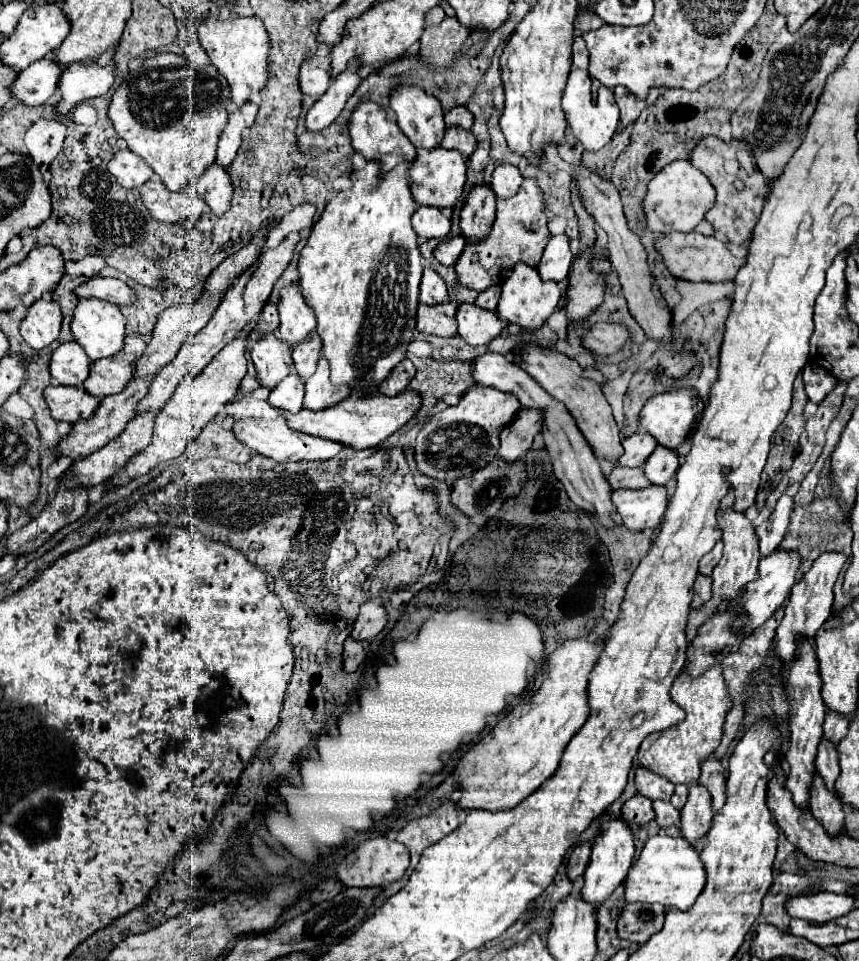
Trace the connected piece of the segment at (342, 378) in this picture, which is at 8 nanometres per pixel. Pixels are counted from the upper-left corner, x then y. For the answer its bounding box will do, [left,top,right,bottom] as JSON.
[298,163,422,399]

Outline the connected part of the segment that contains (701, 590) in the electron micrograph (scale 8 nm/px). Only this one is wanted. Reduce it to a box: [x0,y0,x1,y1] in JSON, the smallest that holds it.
[692,573,712,607]

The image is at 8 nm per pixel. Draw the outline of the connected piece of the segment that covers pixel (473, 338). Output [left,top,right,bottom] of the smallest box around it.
[458,303,508,345]

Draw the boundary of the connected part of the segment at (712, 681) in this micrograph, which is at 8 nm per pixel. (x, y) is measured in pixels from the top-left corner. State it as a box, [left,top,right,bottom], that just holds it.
[638,663,732,785]

